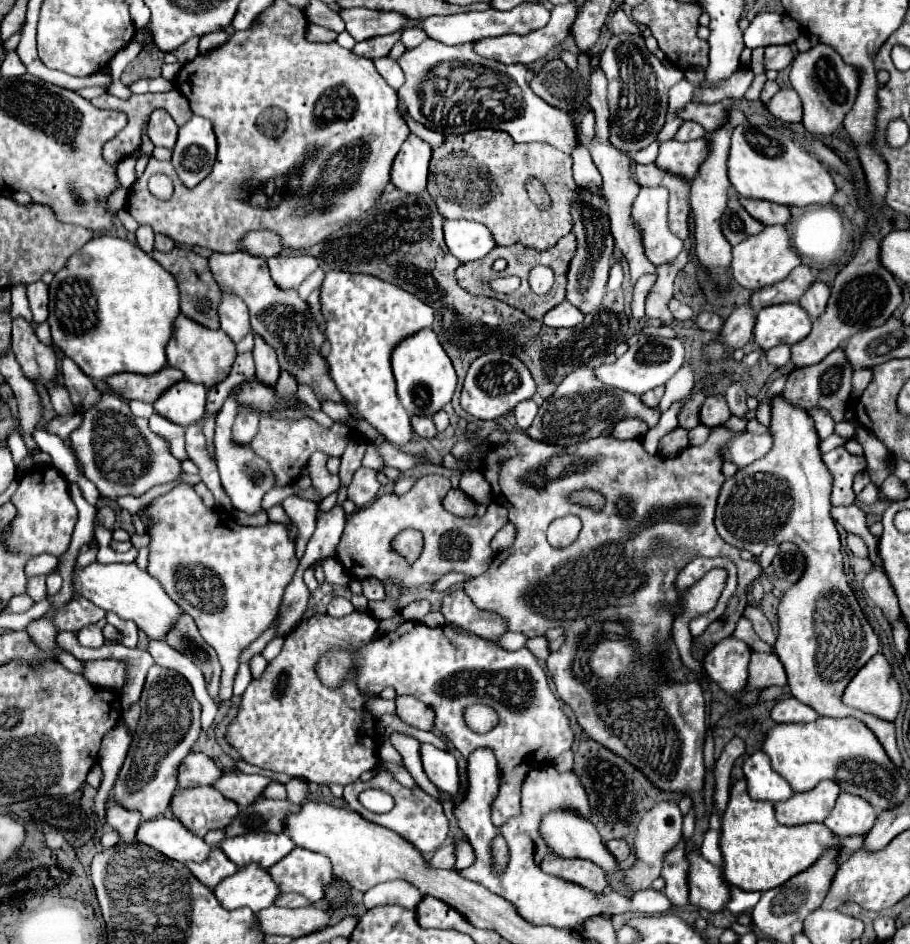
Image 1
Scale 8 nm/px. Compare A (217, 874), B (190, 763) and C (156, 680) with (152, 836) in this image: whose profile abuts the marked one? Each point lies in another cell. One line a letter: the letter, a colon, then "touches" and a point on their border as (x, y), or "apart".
A: touches (201, 860)
B: apart
C: touches (153, 818)

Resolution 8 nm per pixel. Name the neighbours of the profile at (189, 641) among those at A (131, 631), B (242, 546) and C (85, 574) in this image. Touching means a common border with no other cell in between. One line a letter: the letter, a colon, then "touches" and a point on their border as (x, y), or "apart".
A: apart
B: touches (210, 646)
C: touches (172, 625)

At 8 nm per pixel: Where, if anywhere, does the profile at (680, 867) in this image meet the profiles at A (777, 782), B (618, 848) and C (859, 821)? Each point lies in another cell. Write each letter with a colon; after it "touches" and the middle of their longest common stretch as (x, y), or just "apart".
A: apart
B: apart
C: apart

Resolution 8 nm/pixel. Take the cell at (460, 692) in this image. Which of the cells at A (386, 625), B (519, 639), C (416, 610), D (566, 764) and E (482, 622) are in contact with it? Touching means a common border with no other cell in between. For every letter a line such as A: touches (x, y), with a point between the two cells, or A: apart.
A: touches (394, 629)
B: touches (507, 647)
C: touches (414, 621)
D: touches (560, 754)
E: touches (470, 632)

